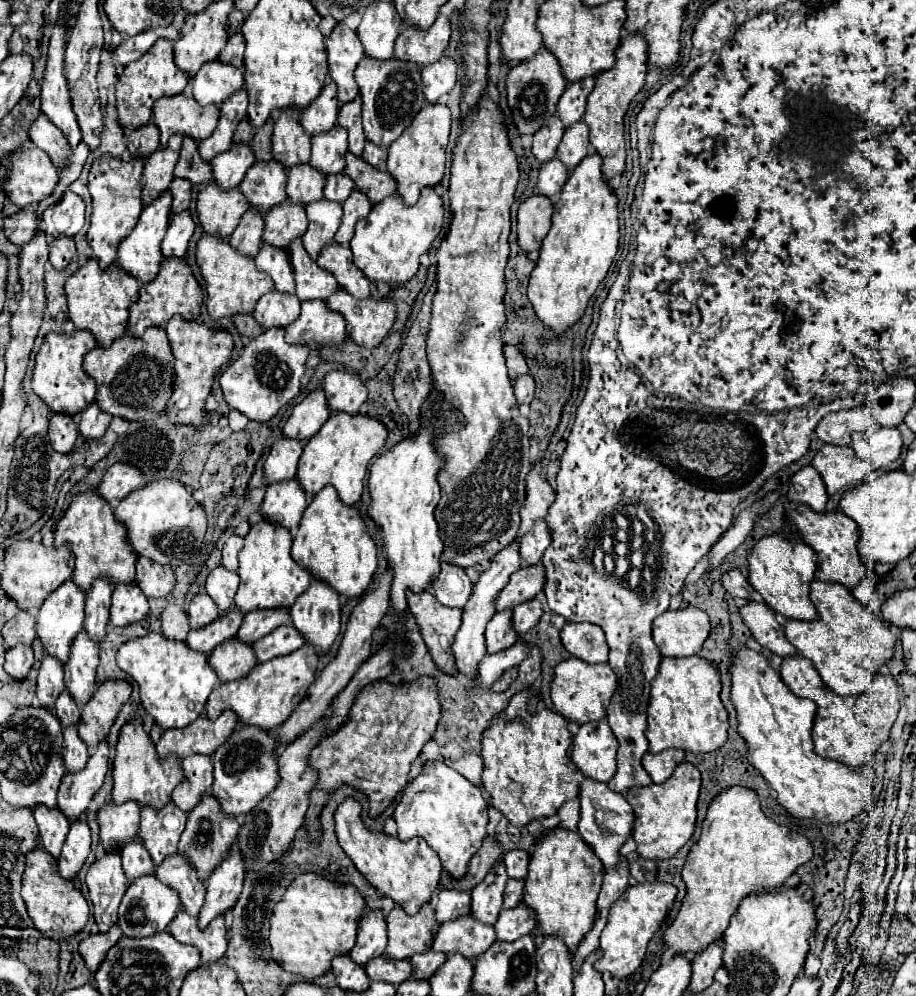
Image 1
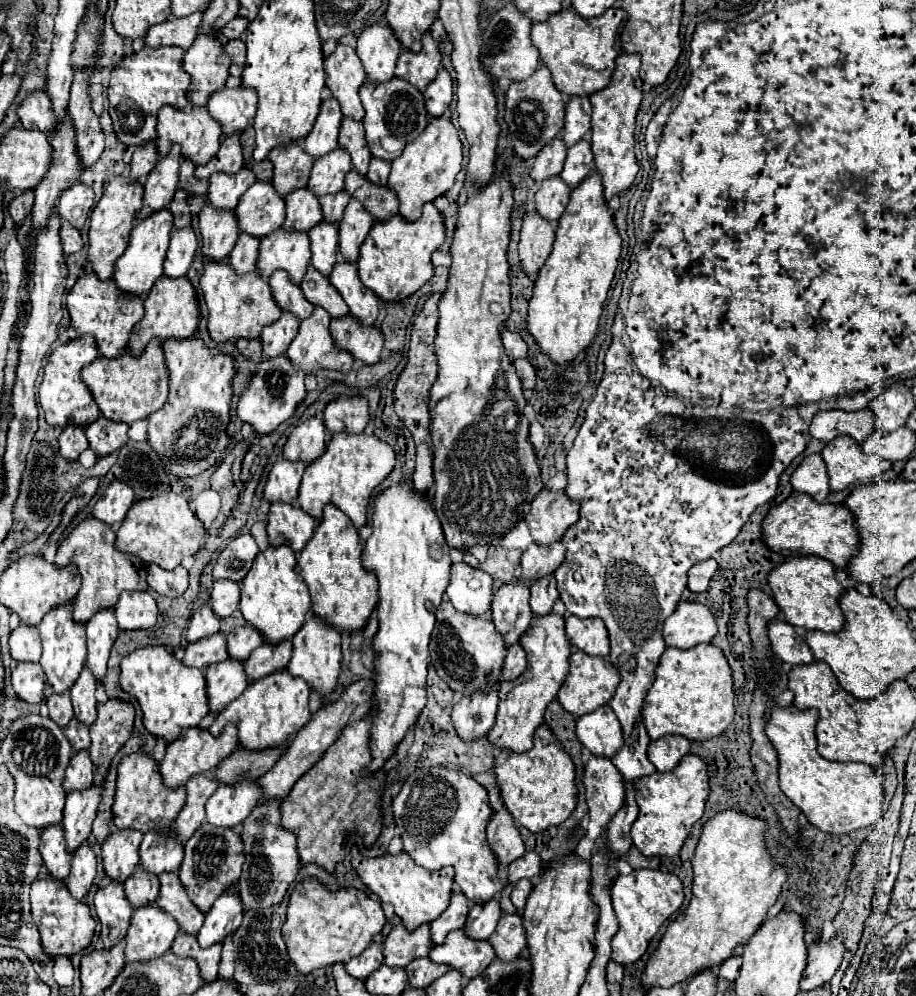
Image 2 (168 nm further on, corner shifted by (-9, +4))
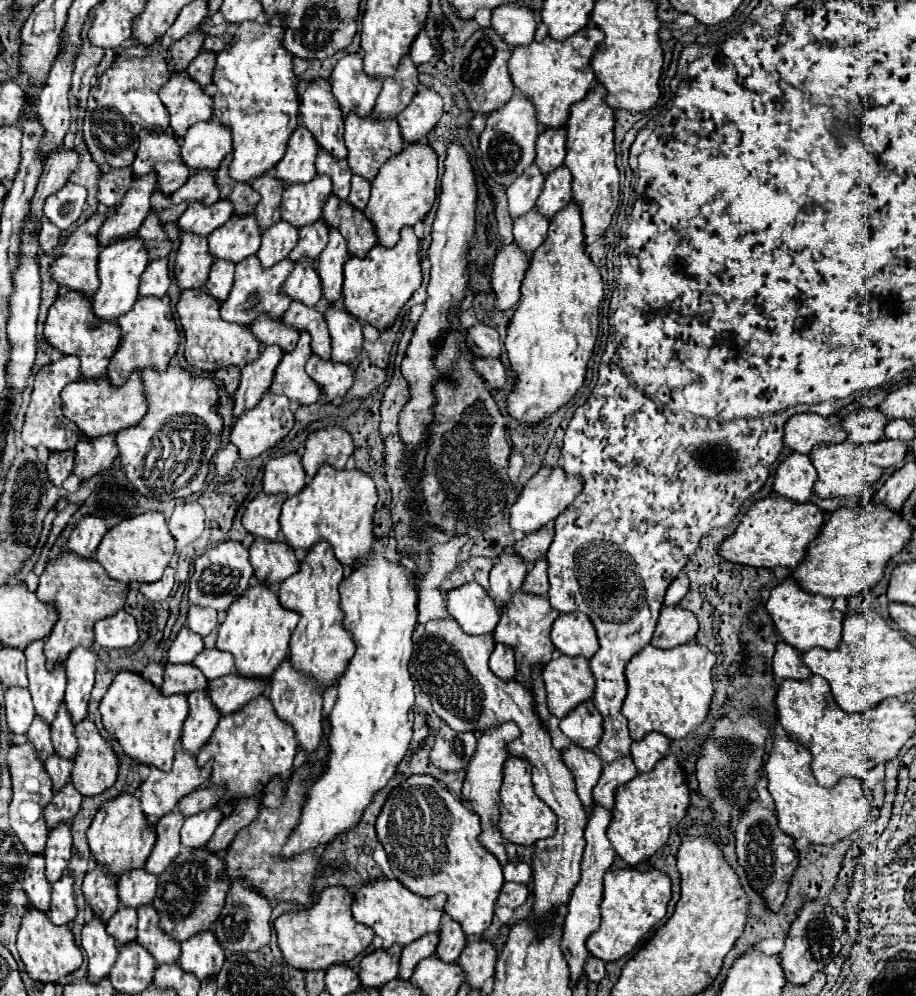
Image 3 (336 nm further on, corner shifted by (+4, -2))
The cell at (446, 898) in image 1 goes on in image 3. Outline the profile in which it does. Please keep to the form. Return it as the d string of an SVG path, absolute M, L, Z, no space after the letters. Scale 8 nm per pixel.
M426 933L420 939L406 945L402 949L402 959L400 959L400 977L410 979L414 967L418 965L418 961L422 961L422 959L436 953L438 941L440 941L440 933Z

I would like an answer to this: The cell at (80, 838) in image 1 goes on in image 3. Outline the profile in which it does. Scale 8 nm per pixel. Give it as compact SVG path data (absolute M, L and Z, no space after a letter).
M64 873L64 877L52 885L52 905L48 917L56 925L70 923L76 917L74 877L70 873Z

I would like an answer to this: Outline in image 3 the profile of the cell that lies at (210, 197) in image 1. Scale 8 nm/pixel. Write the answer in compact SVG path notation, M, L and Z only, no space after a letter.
M184 233L180 239L180 249L176 253L174 275L182 289L196 289L208 281L208 273L214 257L208 253L206 237L196 233Z

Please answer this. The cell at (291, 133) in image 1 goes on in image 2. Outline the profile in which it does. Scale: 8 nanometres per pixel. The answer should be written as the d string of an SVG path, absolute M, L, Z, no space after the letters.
M299 143L275 147L269 153L269 161L275 165L273 187L281 197L287 197L295 189L307 187L313 159L303 151Z

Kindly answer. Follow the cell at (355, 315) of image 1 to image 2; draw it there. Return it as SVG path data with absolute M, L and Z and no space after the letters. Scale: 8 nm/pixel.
M347 315L345 319L333 319L329 331L337 343L337 349L347 351L363 365L375 365L381 359L383 335L373 325L361 327L357 319Z

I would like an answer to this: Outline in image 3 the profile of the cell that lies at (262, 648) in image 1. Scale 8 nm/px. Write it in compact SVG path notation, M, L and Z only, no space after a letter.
M230 673L220 679L208 681L210 697L222 715L228 715L244 707L252 697L262 695L266 687L268 687L268 681L260 677L242 677L238 673Z

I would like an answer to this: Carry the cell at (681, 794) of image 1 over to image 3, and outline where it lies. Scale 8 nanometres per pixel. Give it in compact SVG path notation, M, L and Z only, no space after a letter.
M674 755L656 763L654 771L638 773L616 791L616 807L612 811L612 823L608 827L608 839L614 851L628 863L638 865L648 861L660 847L666 845L672 827L676 827L690 807L690 789L682 767Z

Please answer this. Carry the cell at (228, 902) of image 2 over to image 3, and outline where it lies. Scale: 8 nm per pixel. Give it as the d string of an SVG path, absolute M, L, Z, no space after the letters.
M212 929L200 931L182 943L180 961L182 969L194 973L198 979L218 975L224 963L224 949Z

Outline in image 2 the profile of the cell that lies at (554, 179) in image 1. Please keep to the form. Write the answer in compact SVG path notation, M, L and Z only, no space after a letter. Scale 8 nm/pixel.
M561 177L545 179L535 193L535 211L545 221L559 221L569 203L569 193L571 189L561 181Z

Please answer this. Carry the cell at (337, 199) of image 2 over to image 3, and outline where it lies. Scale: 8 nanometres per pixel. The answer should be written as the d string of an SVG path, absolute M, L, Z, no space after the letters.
M318 219L310 225L300 227L300 241L296 249L292 249L290 259L298 261L300 257L318 257L322 249L328 243L328 223L324 219Z

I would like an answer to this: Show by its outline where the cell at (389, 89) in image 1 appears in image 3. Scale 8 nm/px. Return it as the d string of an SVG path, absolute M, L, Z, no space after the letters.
M350 113L346 117L346 131L344 131L344 141L348 147L348 165L352 169L352 173L362 175L366 179L374 179L378 169L382 167L382 163L400 153L404 147L404 137L398 125L396 117L388 117L388 119L374 119L374 113L368 117L360 117L356 113Z

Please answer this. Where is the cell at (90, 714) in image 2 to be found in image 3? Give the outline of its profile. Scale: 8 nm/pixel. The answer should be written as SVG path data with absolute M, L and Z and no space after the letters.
M60 703L60 709L56 713L56 719L52 721L52 743L58 755L62 757L74 757L78 749L78 741L74 735L74 723L66 709L66 703Z

